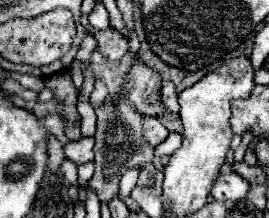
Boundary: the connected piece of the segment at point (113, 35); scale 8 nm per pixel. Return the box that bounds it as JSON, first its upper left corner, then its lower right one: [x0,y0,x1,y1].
[93,27,129,61]

